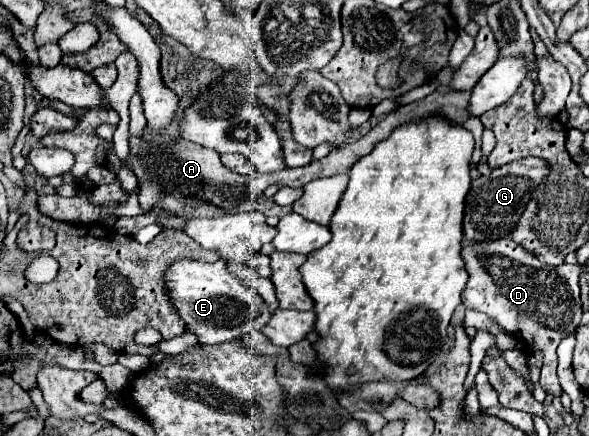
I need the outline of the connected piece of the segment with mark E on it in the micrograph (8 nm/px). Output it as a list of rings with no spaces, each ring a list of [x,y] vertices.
[[[179,260],[165,274],[165,286],[169,288],[169,296],[185,320],[187,330],[199,336],[199,344],[229,342],[251,330],[263,330],[265,322],[271,318],[265,300],[255,290],[233,278],[227,272],[223,260],[211,264],[197,260]]]

